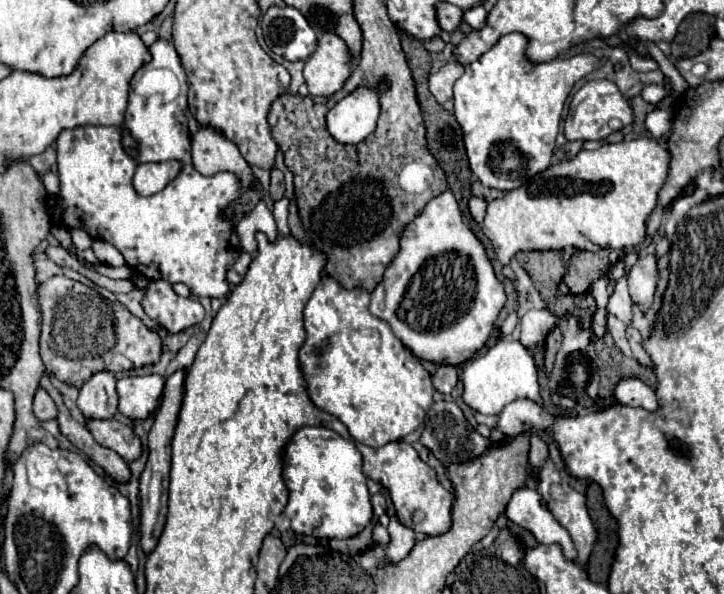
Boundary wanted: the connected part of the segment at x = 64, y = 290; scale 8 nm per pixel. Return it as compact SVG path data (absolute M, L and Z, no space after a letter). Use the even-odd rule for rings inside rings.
M53 276L37 286L39 306L43 314L41 326L41 358L47 374L53 374L61 382L81 388L81 384L101 370L123 372L157 364L161 358L161 336L149 330L137 316L133 316L123 304L103 298L97 290L69 280L65 276ZM103 322L107 324L107 344L103 344Z

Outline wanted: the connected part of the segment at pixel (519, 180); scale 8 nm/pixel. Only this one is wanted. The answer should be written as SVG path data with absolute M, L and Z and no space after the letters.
M523 34L503 36L487 54L465 66L465 74L453 88L455 118L463 130L471 172L487 188L515 190L549 168L563 104L573 84L603 64L589 54L531 64L525 58L525 48L527 38Z

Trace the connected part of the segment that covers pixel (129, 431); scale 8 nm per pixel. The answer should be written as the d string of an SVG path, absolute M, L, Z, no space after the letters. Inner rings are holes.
M115 418L113 420L87 420L87 428L101 446L117 452L125 462L137 460L143 452L141 440L133 432L133 428L125 426L123 422Z

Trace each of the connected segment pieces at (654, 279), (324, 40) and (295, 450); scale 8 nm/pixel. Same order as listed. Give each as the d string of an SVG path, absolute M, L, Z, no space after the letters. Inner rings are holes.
M645 254L639 258L639 262L629 270L627 274L629 282L629 294L633 304L641 308L645 314L649 306L653 304L655 288L659 282L659 272L657 272L657 256L655 254Z
M333 32L319 38L317 50L305 60L305 82L311 96L331 96L351 76L353 56L347 44Z
M325 426L301 428L285 446L283 482L289 490L285 516L297 534L315 538L351 538L373 520L367 478L361 472L361 454L353 442L343 440Z

